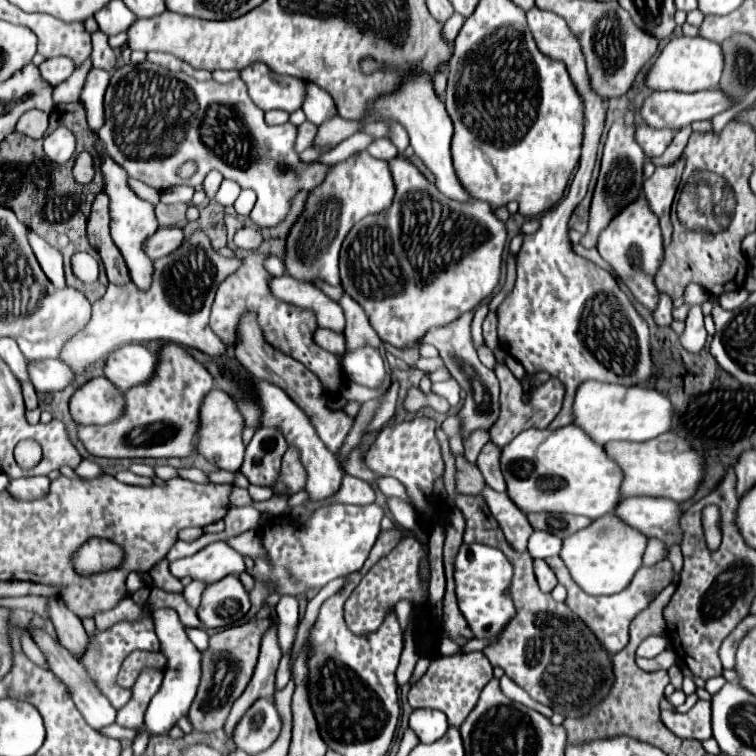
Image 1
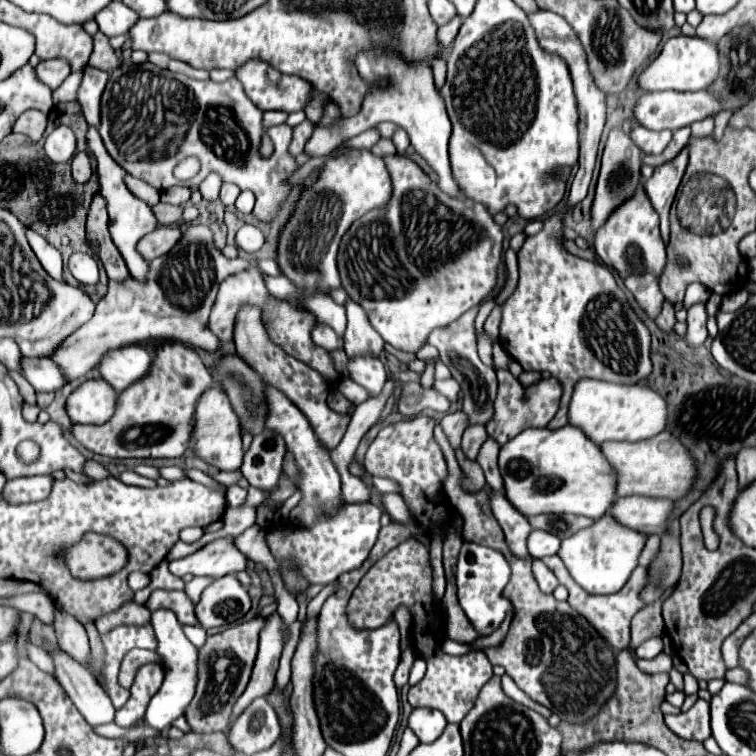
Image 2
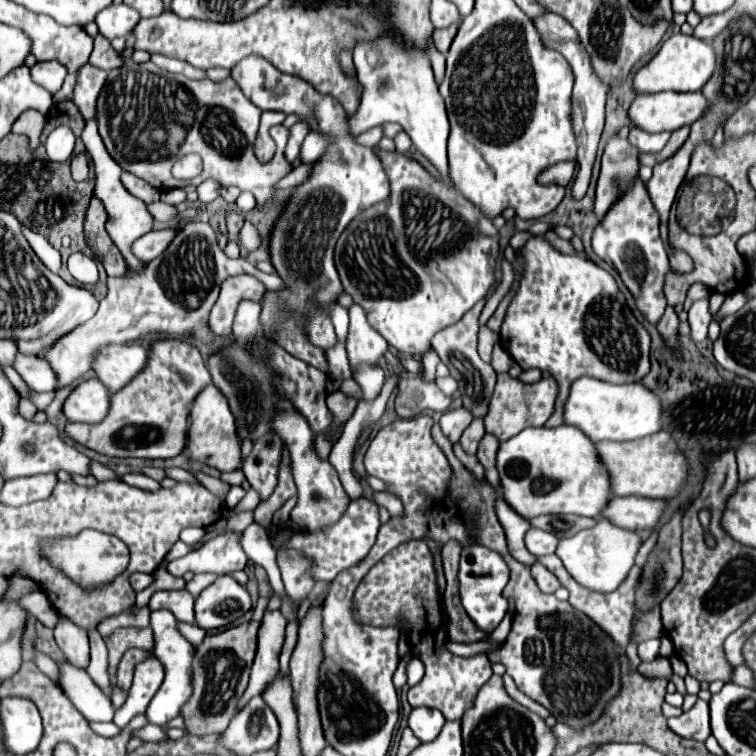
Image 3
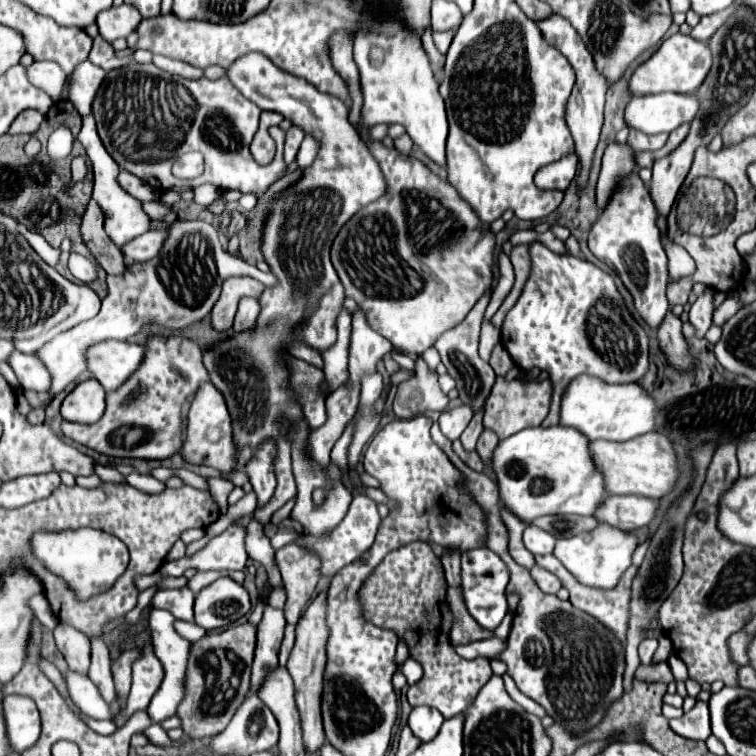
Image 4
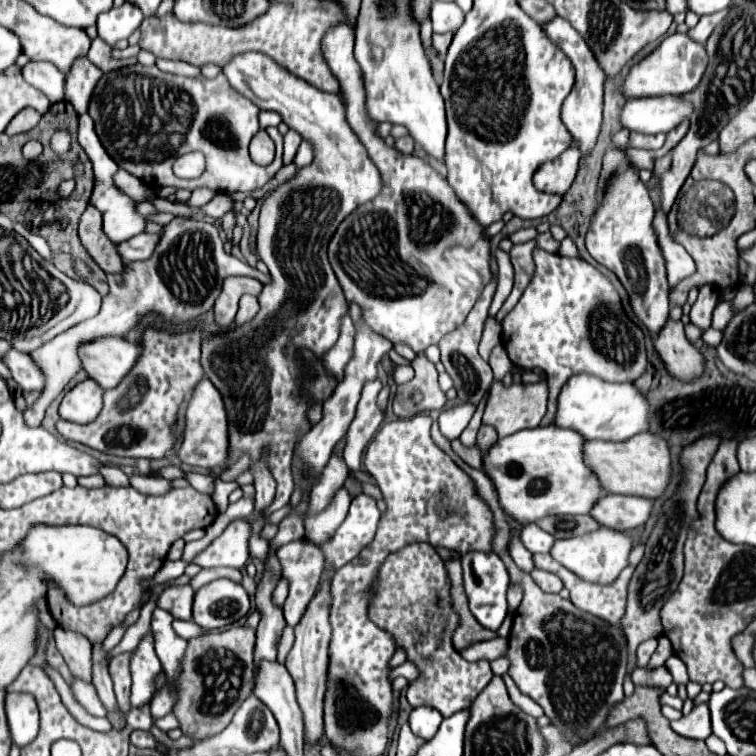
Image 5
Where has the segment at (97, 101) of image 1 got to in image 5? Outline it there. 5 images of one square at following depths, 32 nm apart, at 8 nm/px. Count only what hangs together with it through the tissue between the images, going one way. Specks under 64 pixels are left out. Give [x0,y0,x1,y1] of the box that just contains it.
[64,58,102,116]

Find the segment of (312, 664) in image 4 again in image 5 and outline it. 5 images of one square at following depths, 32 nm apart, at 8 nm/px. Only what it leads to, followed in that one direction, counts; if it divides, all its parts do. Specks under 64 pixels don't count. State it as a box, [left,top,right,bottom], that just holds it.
[286,578,330,742]

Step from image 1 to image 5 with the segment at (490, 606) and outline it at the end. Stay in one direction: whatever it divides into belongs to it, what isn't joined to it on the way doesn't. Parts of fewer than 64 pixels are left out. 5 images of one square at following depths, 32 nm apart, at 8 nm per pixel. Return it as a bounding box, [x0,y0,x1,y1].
[462,552,508,630]

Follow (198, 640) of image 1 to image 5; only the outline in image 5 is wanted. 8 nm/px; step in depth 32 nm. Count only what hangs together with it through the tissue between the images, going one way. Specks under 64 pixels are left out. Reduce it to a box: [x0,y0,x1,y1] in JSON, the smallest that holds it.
[172,620,202,640]

